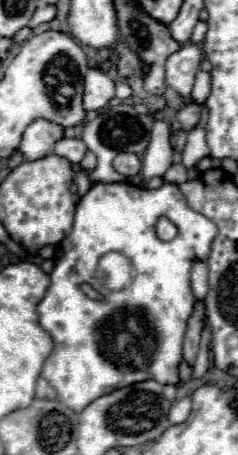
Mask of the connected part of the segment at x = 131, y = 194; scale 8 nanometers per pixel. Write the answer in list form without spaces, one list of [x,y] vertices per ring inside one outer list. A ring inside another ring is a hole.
[[[94,183],[94,185],[90,187],[90,191],[88,191],[88,193],[80,199],[80,203],[76,205],[76,217],[74,217],[74,229],[72,229],[72,233],[70,233],[64,241],[60,241],[60,245],[56,247],[56,257],[54,257],[54,263],[56,263],[56,265],[54,265],[54,271],[50,273],[50,287],[46,289],[44,299],[38,303],[38,315],[40,315],[38,323],[40,323],[40,325],[52,335],[52,339],[54,339],[54,351],[52,351],[52,355],[50,355],[50,357],[46,359],[46,363],[44,363],[42,377],[56,389],[58,401],[60,401],[62,405],[68,405],[68,409],[80,413],[80,411],[82,411],[86,405],[90,405],[96,397],[102,397],[104,393],[112,393],[112,391],[122,389],[122,387],[128,387],[128,385],[136,385],[136,383],[140,383],[140,381],[150,381],[150,379],[154,379],[154,381],[158,381],[158,383],[162,383],[162,385],[178,385],[178,383],[180,383],[178,365],[182,363],[182,341],[184,341],[184,335],[186,335],[188,319],[192,317],[192,311],[194,311],[194,297],[192,297],[192,289],[190,289],[190,269],[192,269],[194,259],[208,259],[210,243],[212,243],[214,237],[216,237],[216,225],[214,225],[208,217],[204,217],[202,213],[192,211],[192,209],[186,205],[184,195],[180,193],[180,189],[178,189],[176,185],[172,185],[172,183],[164,183],[162,187],[152,189],[152,191],[142,189],[142,187],[136,187],[136,185],[132,185],[132,183]],[[158,217],[168,217],[168,219],[174,221],[176,227],[178,227],[178,235],[176,235],[172,241],[168,241],[168,243],[166,243],[166,241],[160,241],[160,239],[156,237],[156,233],[154,233],[154,225],[156,225],[156,219],[158,219]],[[108,251],[118,251],[118,253],[128,255],[130,261],[132,261],[132,265],[136,267],[136,275],[132,277],[130,285],[124,287],[124,289],[120,289],[120,291],[110,291],[110,289],[106,289],[104,285],[100,285],[100,281],[96,279],[98,259],[100,259],[104,253],[108,253]],[[84,283],[90,285],[90,287],[94,287],[94,289],[102,295],[102,299],[90,299],[90,297],[80,289]]]

